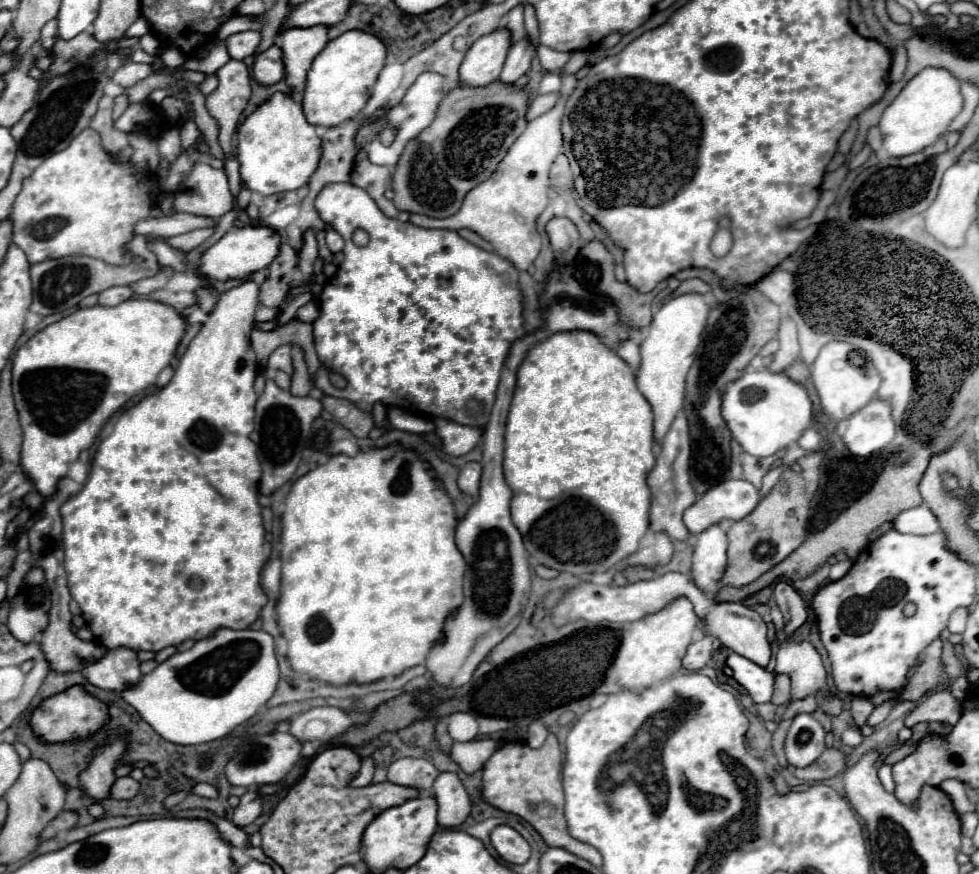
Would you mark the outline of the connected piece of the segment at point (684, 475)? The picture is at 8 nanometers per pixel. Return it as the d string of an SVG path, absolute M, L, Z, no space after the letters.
M678 416L668 434L664 436L662 450L656 458L654 470L648 474L648 486L652 490L652 506L650 506L650 530L666 532L674 540L688 540L690 532L682 522L682 514L696 502L696 494L690 488L688 476L688 458L690 458L690 434L686 416Z

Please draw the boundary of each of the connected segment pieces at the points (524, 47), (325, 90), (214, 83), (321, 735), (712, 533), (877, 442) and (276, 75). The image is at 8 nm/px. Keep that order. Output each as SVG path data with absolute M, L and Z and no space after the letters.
M528 38L520 40L518 44L512 44L504 68L500 72L500 82L504 84L514 84L520 76L524 76L530 68L532 58L536 56L536 48L528 42Z
M350 30L330 40L314 58L306 78L302 96L302 110L306 120L314 126L338 126L344 120L358 116L370 98L370 90L374 88L384 62L386 46L382 44L382 40L362 30Z
M206 74L206 78L198 84L198 88L200 88L200 92L202 92L204 96L212 94L212 92L218 88L218 78L216 78L216 74Z
M324 706L324 708L310 708L306 712L292 716L288 732L300 742L308 740L328 742L346 732L352 724L356 724L356 720L348 716L344 710Z
M714 524L714 528L708 528L696 536L692 578L696 586L708 596L714 596L718 592L720 580L726 572L726 546L726 532L720 524Z
M874 400L856 412L842 434L842 442L854 456L868 456L892 442L896 426L890 414L890 404Z
M270 46L268 50L260 52L254 62L254 78L264 84L272 86L284 78L284 64L282 64L282 50L278 46Z

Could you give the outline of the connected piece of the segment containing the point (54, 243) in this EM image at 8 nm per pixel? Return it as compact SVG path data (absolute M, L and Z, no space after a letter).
M86 128L80 136L76 136L70 148L56 152L46 158L22 184L20 194L12 206L12 240L14 244L22 244L24 254L30 264L38 264L38 260L62 258L62 256L98 256L102 260L110 260L110 264L122 264L126 256L130 256L124 246L132 238L130 224L134 220L142 220L142 216L160 216L162 212L150 204L148 190L152 182L148 174L138 172L130 162L116 164L112 156L100 146L100 136L96 130Z

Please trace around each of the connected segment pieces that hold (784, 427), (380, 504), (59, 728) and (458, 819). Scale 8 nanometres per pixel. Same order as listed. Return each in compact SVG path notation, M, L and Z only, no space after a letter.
M768 370L744 372L740 378L722 388L722 418L732 432L732 438L752 456L772 456L788 444L796 442L800 434L812 424L812 400L804 386L790 380L786 374L772 374Z
M398 444L388 448L358 452L356 456L332 456L326 464L314 468L312 472L298 478L286 498L286 508L282 516L282 586L280 598L276 604L278 624L282 636L288 642L288 662L296 672L308 674L312 680L320 680L332 686L344 684L370 684L384 680L388 676L400 676L408 668L414 668L426 660L426 654L432 646L444 640L444 622L456 612L463 603L463 579L466 572L466 561L454 544L456 514L450 496L434 486L432 476L422 466L422 460L412 450L402 450Z
M72 686L66 692L60 692L52 698L46 698L34 710L30 726L36 732L36 736L40 736L42 742L66 742L72 738L86 738L86 736L94 734L104 722L108 722L106 704L102 704L100 700L96 700L88 692L84 692L84 688Z
M442 772L432 786L432 794L438 800L438 824L442 828L458 828L468 818L470 798L458 774Z

